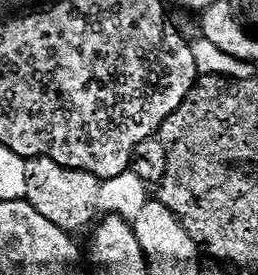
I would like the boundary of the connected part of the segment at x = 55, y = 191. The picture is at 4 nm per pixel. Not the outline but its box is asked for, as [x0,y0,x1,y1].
[25,158,101,232]

